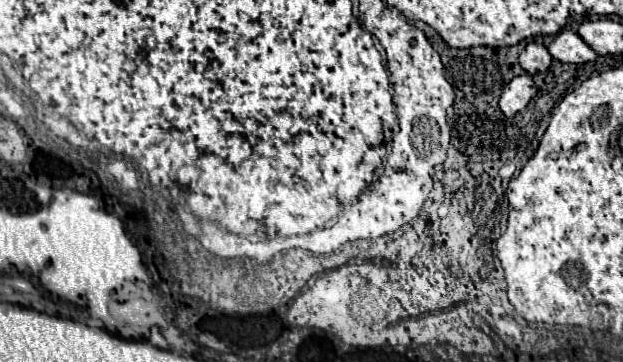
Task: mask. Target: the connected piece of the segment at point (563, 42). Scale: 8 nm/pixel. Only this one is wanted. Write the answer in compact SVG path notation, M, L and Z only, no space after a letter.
M561 30L549 44L549 54L563 64L585 64L593 62L597 54L579 38L575 30Z

